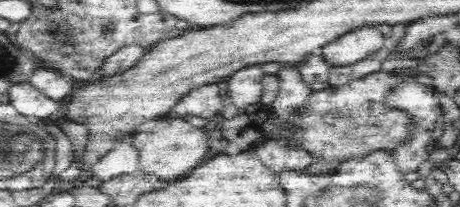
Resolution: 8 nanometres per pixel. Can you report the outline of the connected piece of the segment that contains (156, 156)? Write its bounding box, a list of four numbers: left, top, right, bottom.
[131,115,209,181]

